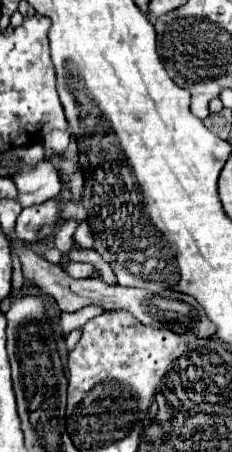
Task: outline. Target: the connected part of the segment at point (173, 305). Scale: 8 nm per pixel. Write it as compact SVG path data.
M20 243L20 249L16 253L20 255L24 277L30 279L42 293L52 295L64 313L74 313L86 305L102 305L106 311L126 309L140 323L152 325L152 327L166 327L166 329L172 329L174 333L190 331L190 333L196 333L198 337L212 337L216 333L216 325L206 317L204 309L188 295L176 293L172 289L164 289L160 293L148 293L144 289L132 289L132 287L120 287L120 285L110 287L100 279L74 279L60 265L42 259L32 249L24 249L24 243Z

